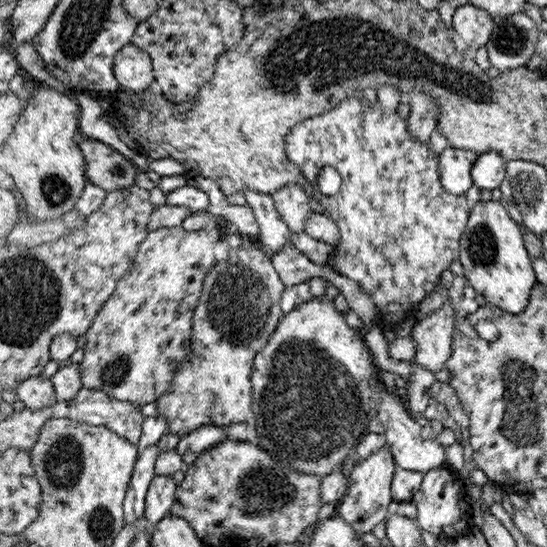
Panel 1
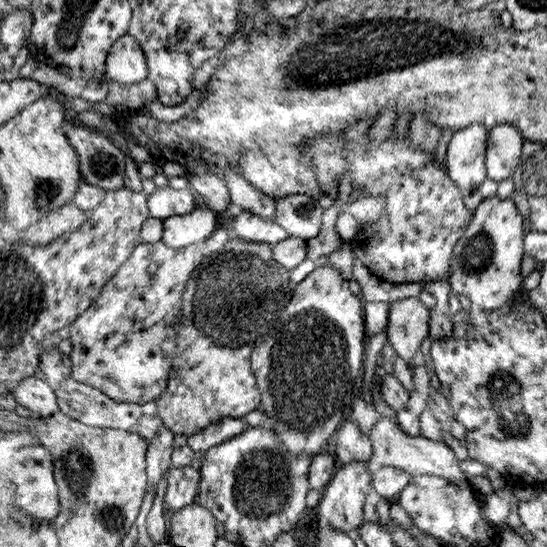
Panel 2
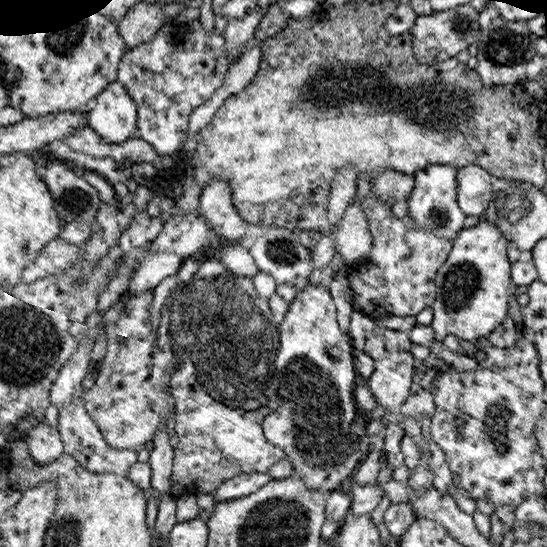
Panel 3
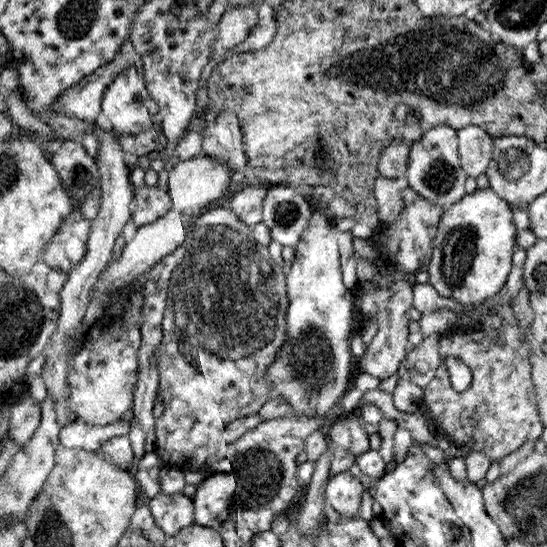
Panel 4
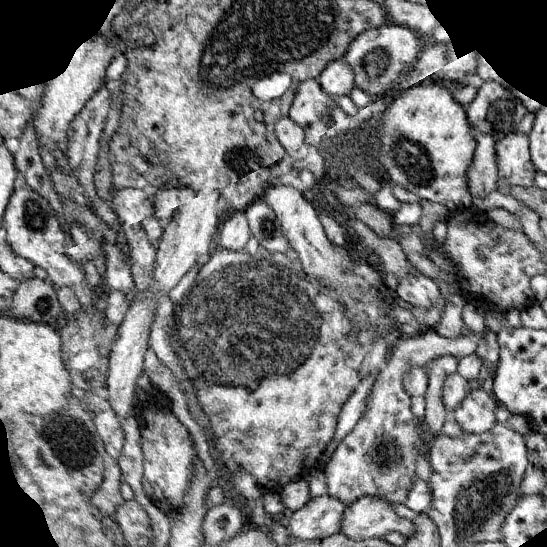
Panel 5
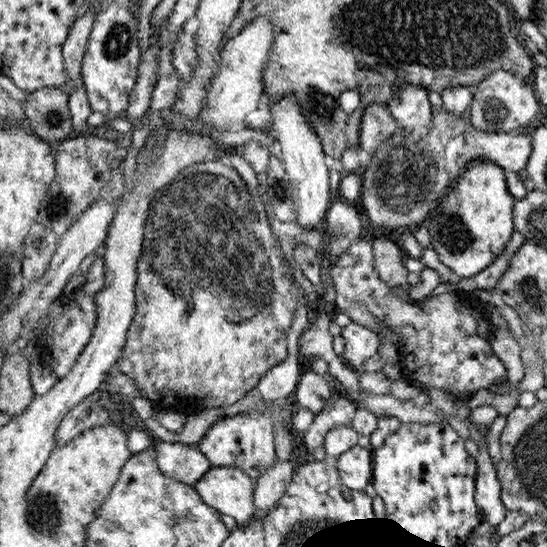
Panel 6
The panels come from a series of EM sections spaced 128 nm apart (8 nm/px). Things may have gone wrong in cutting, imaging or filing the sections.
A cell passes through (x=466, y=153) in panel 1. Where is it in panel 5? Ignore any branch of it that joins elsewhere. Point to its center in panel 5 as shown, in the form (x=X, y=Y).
(x=319, y=117)

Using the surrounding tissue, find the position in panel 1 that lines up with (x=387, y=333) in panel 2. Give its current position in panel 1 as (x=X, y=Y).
(x=398, y=358)

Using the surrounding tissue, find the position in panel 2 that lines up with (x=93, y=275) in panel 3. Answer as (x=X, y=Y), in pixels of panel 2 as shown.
(x=107, y=241)

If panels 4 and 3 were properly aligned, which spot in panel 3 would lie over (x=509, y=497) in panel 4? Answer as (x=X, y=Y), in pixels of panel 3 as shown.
(x=528, y=546)

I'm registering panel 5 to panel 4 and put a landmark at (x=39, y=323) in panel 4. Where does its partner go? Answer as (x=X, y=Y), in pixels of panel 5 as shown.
(x=93, y=425)

